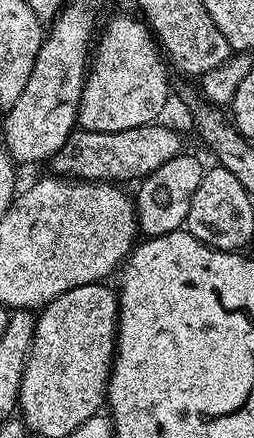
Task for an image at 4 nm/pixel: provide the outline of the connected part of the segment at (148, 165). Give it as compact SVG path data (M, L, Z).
M161 122L143 124L134 130L114 130L99 132L80 128L73 130L70 138L53 154L50 167L57 176L73 180L91 180L101 184L115 184L133 180L139 182L150 175L158 166L166 166L170 158L185 151L184 140L172 128Z

